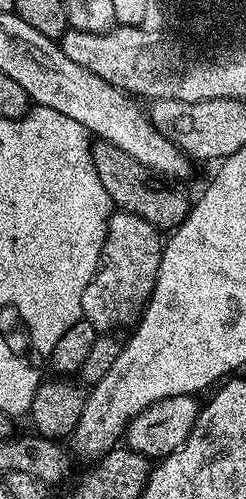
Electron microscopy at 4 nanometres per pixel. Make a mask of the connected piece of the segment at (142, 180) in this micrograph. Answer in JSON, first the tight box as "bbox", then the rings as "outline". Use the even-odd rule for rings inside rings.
{"bbox":[88,141,192,229],"outline":[[[105,141],[95,142],[88,154],[94,159],[96,175],[100,177],[102,187],[108,189],[108,197],[115,208],[132,213],[159,229],[173,229],[185,221],[192,206],[192,195],[182,188],[185,186],[179,180],[168,179],[148,169],[148,165],[140,165],[136,157],[128,157],[124,149]]]}

